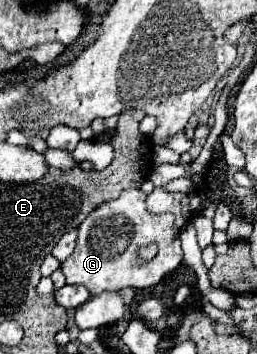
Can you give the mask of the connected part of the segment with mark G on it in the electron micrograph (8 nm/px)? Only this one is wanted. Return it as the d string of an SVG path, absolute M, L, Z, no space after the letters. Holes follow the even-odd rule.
M124 189L118 199L104 201L96 207L78 227L76 249L60 265L66 275L66 283L84 285L92 295L114 289L124 291L126 287L146 289L160 283L160 279L174 271L182 263L180 231L174 227L174 215L150 213L146 209L146 193L142 189ZM158 243L158 255L144 265L136 265L134 257L142 245Z

